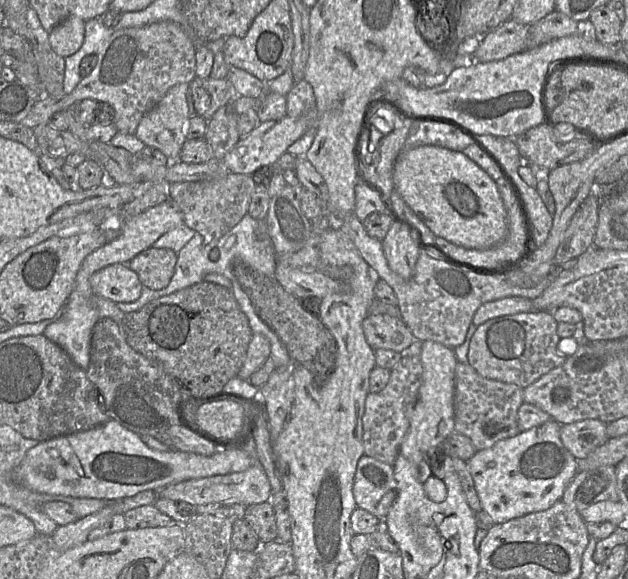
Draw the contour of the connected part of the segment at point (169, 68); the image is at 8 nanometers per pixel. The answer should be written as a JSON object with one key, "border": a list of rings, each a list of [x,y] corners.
{"border":[[[172,21],[118,30],[97,56],[96,67],[90,75],[82,78],[72,93],[40,96],[21,124],[33,129],[48,123],[55,113],[72,108],[84,99],[93,99],[114,108],[118,132],[135,135],[143,116],[162,100],[171,87],[180,83],[190,84],[196,78],[196,49],[182,27]]]}

